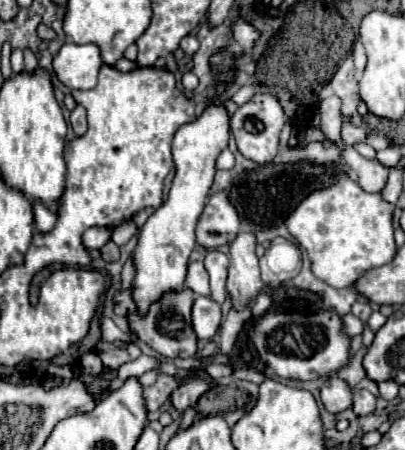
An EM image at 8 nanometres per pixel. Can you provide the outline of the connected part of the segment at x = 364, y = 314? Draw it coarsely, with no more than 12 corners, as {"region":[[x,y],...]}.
{"region":[[354,302],[352,314],[366,322],[372,314],[368,302]]}

